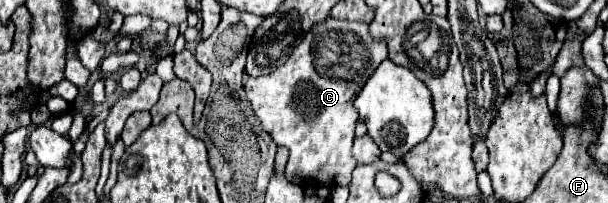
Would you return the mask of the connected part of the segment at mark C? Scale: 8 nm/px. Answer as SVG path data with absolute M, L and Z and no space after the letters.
M326 19L314 25L302 39L302 43L292 51L290 59L278 67L270 75L250 77L244 85L246 97L252 103L252 109L276 145L288 147L290 159L286 165L286 177L294 185L300 187L348 187L352 179L352 169L356 161L352 157L352 141L354 141L354 127L358 121L358 113L354 109L354 99L360 93L364 81L368 81L370 73L388 57L386 45L376 43L370 33L368 25L354 23L354 21L338 21Z

